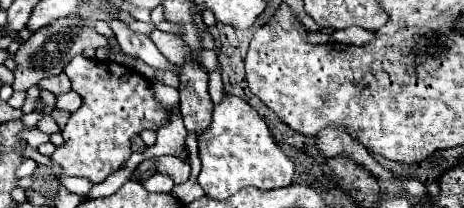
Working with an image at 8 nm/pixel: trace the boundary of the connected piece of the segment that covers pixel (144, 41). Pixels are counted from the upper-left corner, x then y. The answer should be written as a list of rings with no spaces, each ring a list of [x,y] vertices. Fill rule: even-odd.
[[[114,19],[110,21],[110,27],[114,29],[116,33],[116,39],[120,43],[120,49],[126,53],[126,55],[132,55],[132,57],[138,57],[142,59],[144,63],[152,65],[154,69],[168,69],[172,71],[174,75],[178,75],[178,67],[172,65],[160,51],[158,47],[152,43],[150,37],[138,33],[138,31],[132,31],[128,25],[124,25],[122,21]]]

